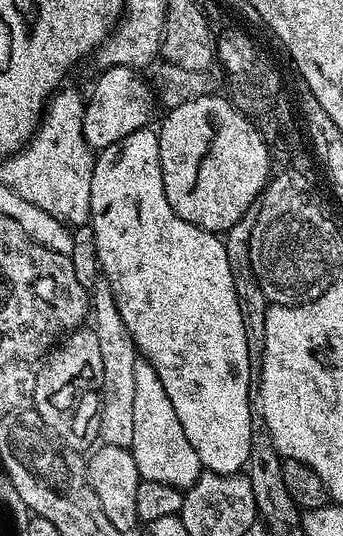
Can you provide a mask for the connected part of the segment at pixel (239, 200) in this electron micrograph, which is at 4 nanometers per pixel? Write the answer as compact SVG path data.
M212 96L190 99L178 107L168 109L168 118L158 125L158 132L162 183L166 187L166 199L170 199L170 207L179 217L186 219L186 223L194 223L206 231L220 235L234 227L248 209L259 202L273 176L274 158L268 152L268 144L252 126L250 119L238 112L227 96Z

